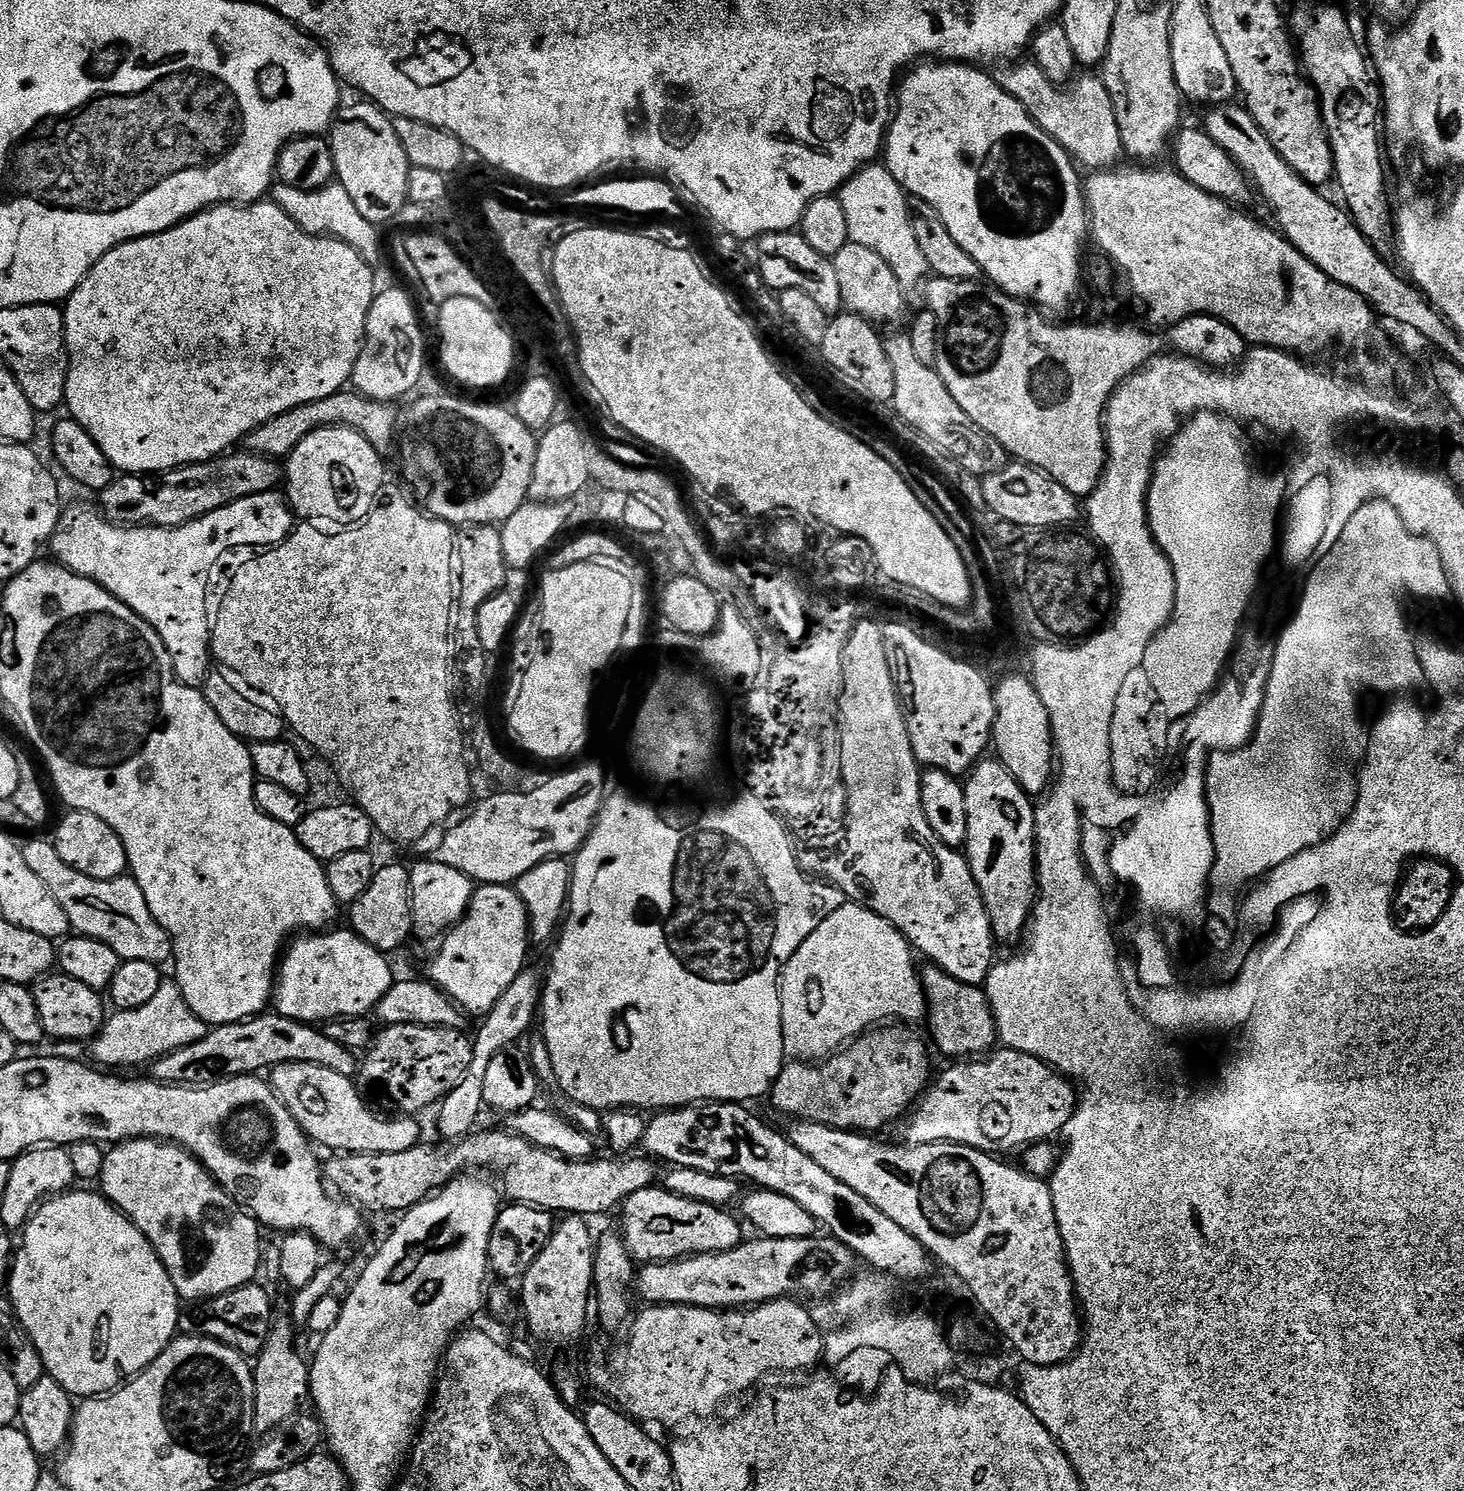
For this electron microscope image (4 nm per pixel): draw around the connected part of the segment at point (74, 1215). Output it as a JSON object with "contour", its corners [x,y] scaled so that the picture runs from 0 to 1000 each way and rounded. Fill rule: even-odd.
{"contour":[[[47,798],[40,802],[36,803],[35,805],[30,805],[25,811],[21,818],[16,822],[15,824],[16,830],[14,832],[13,830],[12,836],[10,840],[8,852],[5,857],[4,867],[15,889],[20,895],[26,908],[29,908],[31,921],[36,923],[46,934],[49,934],[50,937],[65,938],[79,933],[88,924],[95,923],[99,918],[103,916],[111,908],[113,903],[117,901],[122,895],[124,873],[123,869],[120,867],[119,860],[116,860],[116,854],[113,852],[113,849],[111,849],[111,844],[108,844],[105,836],[102,836],[102,833],[97,828],[97,825],[94,825],[94,822],[92,822],[92,820],[85,817],[76,806],[71,804],[68,799],[52,799]]]}

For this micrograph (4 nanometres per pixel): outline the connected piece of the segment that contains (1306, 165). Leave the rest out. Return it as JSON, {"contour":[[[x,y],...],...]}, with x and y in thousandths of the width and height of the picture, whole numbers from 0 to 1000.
{"contour":[[[850,59],[847,64],[850,72],[867,93],[868,97],[891,122],[900,126],[909,123],[912,119],[911,101],[904,85],[900,61],[871,62],[869,59]]]}

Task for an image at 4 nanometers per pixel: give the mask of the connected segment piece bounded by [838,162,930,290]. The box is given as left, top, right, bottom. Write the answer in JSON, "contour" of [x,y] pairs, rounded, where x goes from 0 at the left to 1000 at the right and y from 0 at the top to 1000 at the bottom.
{"contour":[[[596,109],[585,115],[574,125],[572,133],[578,143],[578,153],[581,163],[597,168],[597,170],[609,178],[618,195],[623,195],[628,190],[629,192],[635,187],[633,170],[624,158],[621,132],[603,109]]]}

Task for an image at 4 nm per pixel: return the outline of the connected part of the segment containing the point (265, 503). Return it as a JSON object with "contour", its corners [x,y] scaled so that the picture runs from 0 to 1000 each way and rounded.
{"contour":[[[186,329],[184,330],[180,330],[179,331],[173,331],[171,334],[163,334],[163,337],[157,337],[157,339],[152,339],[152,342],[146,342],[143,345],[141,345],[140,346],[136,346],[134,349],[130,349],[130,350],[127,350],[124,353],[119,353],[118,354],[105,354],[103,353],[85,353],[84,351],[78,351],[77,349],[74,349],[72,347],[71,347],[70,343],[68,343],[68,340],[65,337],[63,338],[49,338],[43,341],[41,344],[41,349],[40,350],[40,353],[37,355],[37,358],[36,359],[36,362],[34,363],[34,368],[36,368],[36,370],[37,372],[38,378],[42,379],[43,381],[48,382],[48,384],[51,385],[53,385],[54,386],[58,386],[60,389],[64,390],[65,392],[69,392],[70,394],[71,394],[75,398],[78,398],[80,400],[81,402],[83,403],[84,405],[86,406],[89,406],[89,409],[92,409],[93,411],[96,413],[99,417],[101,418],[102,421],[107,425],[108,425],[108,428],[111,428],[111,431],[113,433],[113,436],[116,439],[116,441],[117,442],[117,446],[119,447],[119,449],[120,450],[120,453],[124,456],[125,459],[127,460],[130,460],[130,461],[136,461],[139,462],[139,458],[142,456],[142,451],[145,450],[146,448],[146,443],[145,441],[145,416],[143,415],[143,408],[142,410],[142,391],[144,390],[145,386],[146,389],[146,384],[148,383],[149,379],[150,378],[150,375],[152,374],[152,371],[153,371],[154,368],[158,367],[159,366],[162,365],[168,365],[171,366],[171,365],[174,365],[175,364],[177,364],[177,365],[186,365],[186,362],[191,362],[191,359],[194,359],[194,357],[196,357],[197,355],[197,351],[199,351],[199,348],[197,346],[197,342],[198,341],[198,339],[196,337],[196,335],[193,332],[191,333],[191,329]]]}

